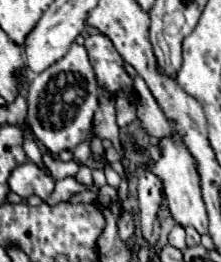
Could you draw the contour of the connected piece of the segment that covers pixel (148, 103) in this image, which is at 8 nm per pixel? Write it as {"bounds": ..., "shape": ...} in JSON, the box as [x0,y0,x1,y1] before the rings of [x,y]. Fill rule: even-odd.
{"bounds":[125,63,171,137],"shape":[[[125,63],[125,69],[127,69],[129,77],[133,79],[133,89],[135,89],[135,95],[137,95],[137,117],[141,119],[141,125],[147,129],[147,133],[155,133],[157,137],[171,135],[167,117],[161,111],[161,107],[157,105],[147,83],[137,75],[137,71],[131,65]]]}

